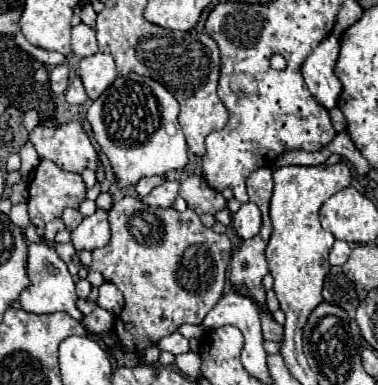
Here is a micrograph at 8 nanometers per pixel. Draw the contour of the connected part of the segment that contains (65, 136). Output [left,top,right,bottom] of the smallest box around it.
[30,121,98,173]

